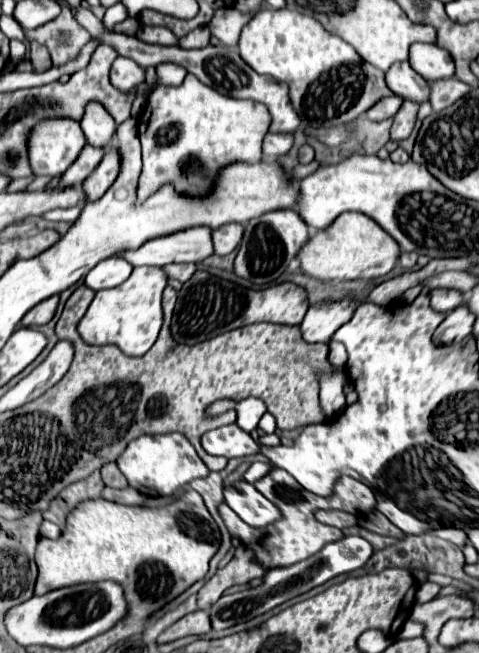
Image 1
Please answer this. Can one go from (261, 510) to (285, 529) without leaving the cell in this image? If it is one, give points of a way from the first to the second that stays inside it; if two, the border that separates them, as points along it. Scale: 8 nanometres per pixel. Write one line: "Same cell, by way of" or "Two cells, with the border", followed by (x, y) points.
Two cells, with the border (253, 529), (265, 528), (284, 517), (280, 509), (268, 496), (263, 495), (259, 491)

